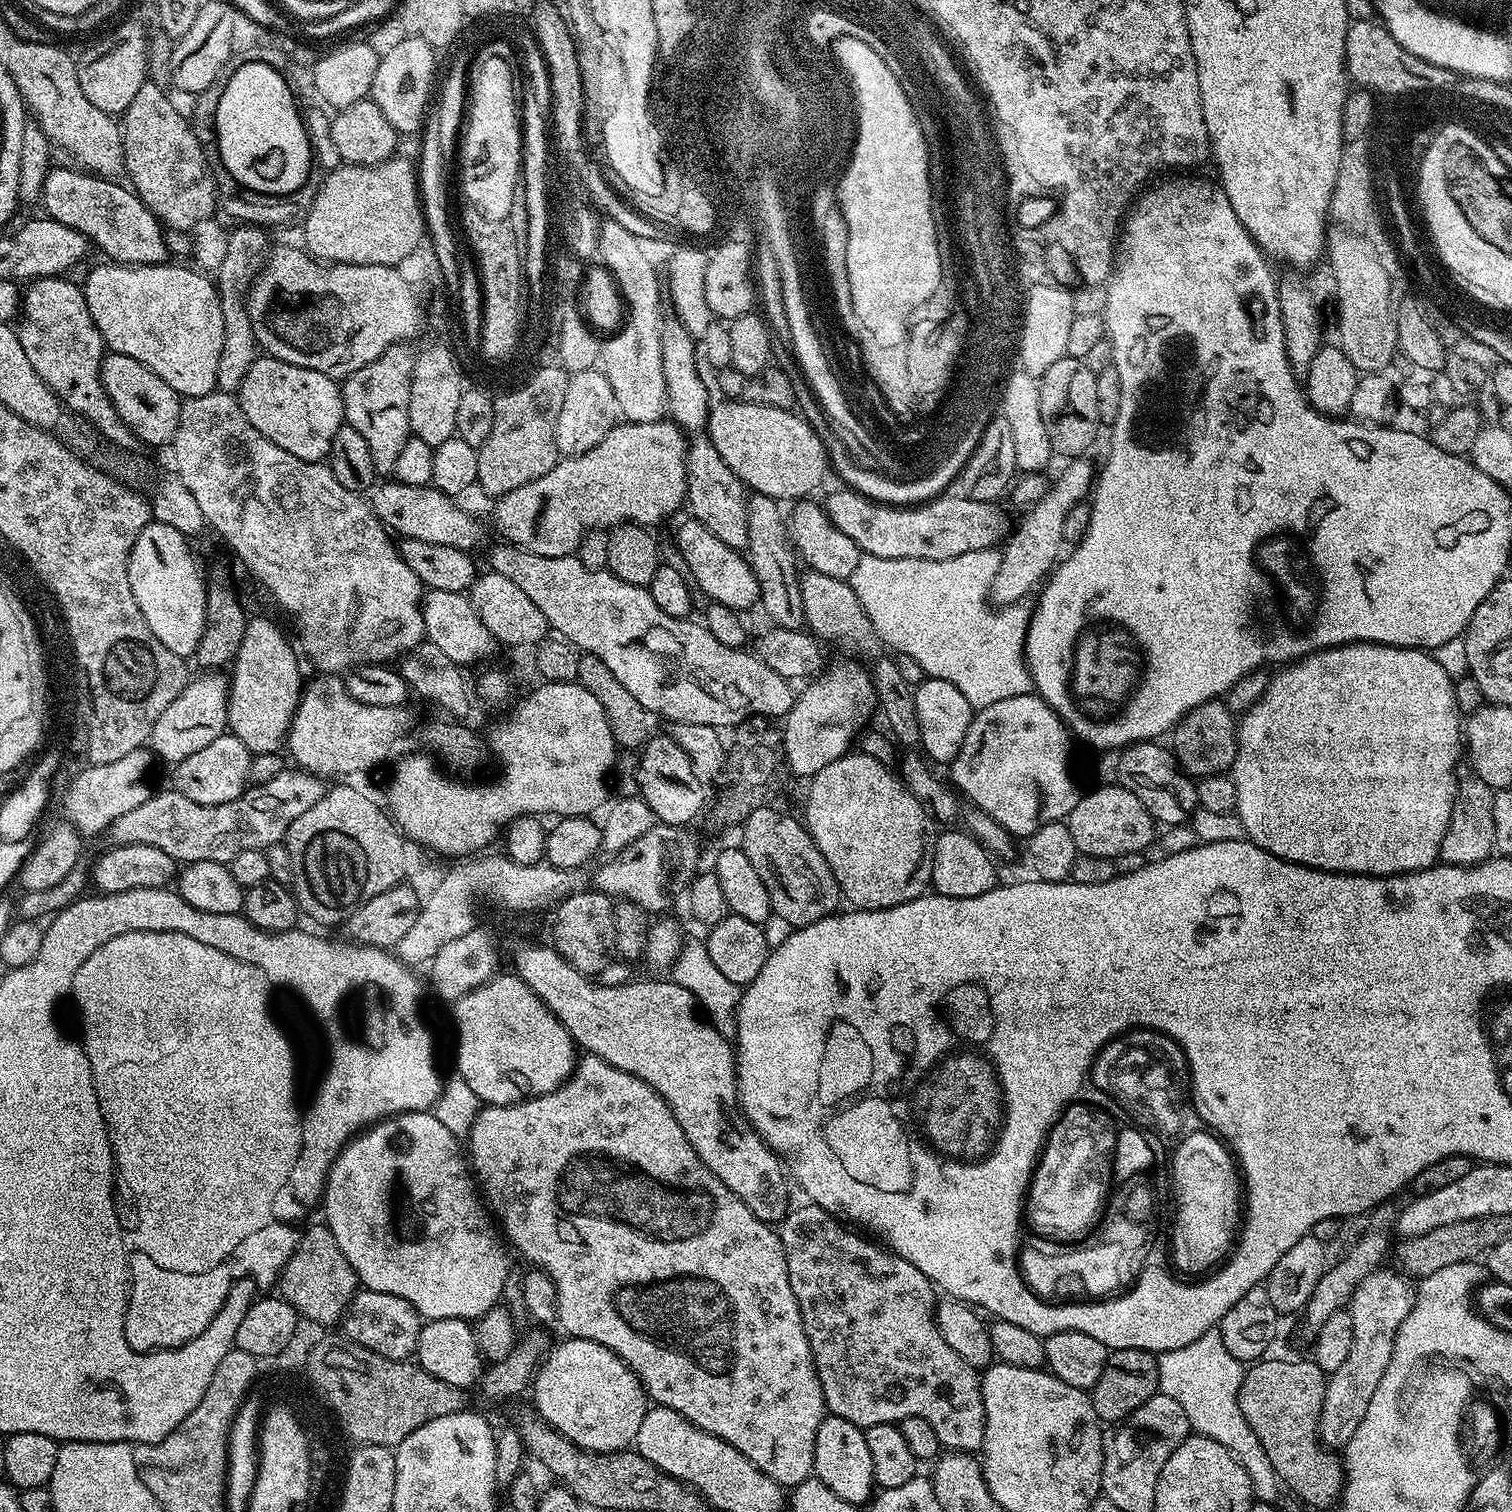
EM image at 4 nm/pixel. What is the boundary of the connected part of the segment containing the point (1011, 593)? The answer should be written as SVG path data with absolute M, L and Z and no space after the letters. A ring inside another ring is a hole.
M1086 458L1071 459L1059 474L1058 478L1049 485L1046 494L1038 502L1029 507L1029 512L1020 524L1011 531L1007 537L1001 551L1002 563L999 566L998 573L994 576L994 582L991 584L991 601L997 607L1004 607L1008 604L1015 604L1023 601L1024 597L1033 587L1033 590L1051 573L1052 568L1059 561L1063 553L1065 538L1061 532L1062 522L1065 521L1066 514L1073 509L1077 503L1081 503L1090 493L1094 484L1095 469Z

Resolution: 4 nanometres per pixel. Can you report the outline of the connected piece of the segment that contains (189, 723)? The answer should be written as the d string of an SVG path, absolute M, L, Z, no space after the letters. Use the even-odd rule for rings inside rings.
M208 670L200 674L197 680L196 677L189 679L182 694L178 694L178 698L174 698L174 702L170 702L166 710L162 710L158 722L154 722L151 751L159 759L161 756L169 766L175 766L190 758L190 754L210 746L214 738L225 735L228 727L229 683L229 677L220 670Z

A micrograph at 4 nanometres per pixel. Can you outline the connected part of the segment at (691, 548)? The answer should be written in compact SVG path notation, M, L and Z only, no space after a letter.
M688 518L674 533L674 539L682 558L686 558L686 563L694 574L696 588L709 601L737 610L757 607L760 599L758 582L747 559L737 549L726 546L722 538L714 538L714 534L710 534L710 530L706 530L706 526L702 526L694 518Z

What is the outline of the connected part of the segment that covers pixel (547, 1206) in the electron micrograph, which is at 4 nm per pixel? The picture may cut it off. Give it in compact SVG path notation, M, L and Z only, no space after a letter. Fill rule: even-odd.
M581 1055L572 1075L565 1084L558 1086L558 1090L529 1096L516 1104L481 1107L468 1131L466 1152L479 1191L494 1213L507 1243L513 1249L516 1247L521 1258L532 1263L529 1265L533 1269L543 1270L554 1282L556 1320L568 1331L565 1333L569 1337L598 1342L614 1350L635 1370L653 1405L674 1410L703 1432L730 1442L730 1446L742 1450L742 1454L746 1454L746 1458L750 1458L750 1462L776 1484L791 1490L813 1475L814 1442L826 1409L800 1304L794 1290L790 1290L790 1274L786 1270L786 1254L779 1231L762 1222L762 1218L754 1218L750 1206L746 1206L730 1186L710 1174L706 1162L702 1162L702 1158L694 1154L694 1146L686 1142L686 1134L682 1134L682 1126L678 1126L678 1118L674 1118L668 1103L649 1084L634 1074L626 1074L626 1070L610 1066L610 1062L600 1056Z

